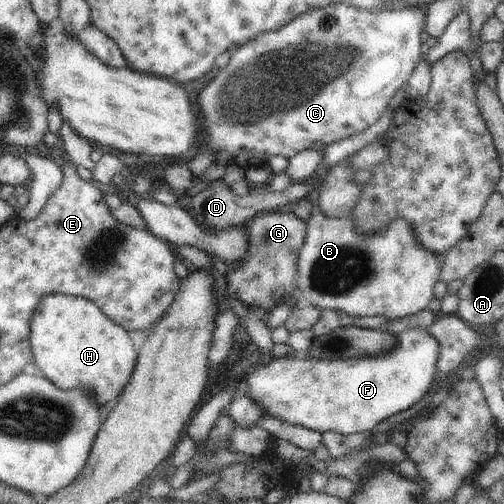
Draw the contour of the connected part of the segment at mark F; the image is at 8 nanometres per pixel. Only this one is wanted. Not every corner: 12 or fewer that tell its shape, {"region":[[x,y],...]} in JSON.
{"region":[[428,329],[376,358],[298,353],[235,380],[263,414],[372,430],[437,374]]}

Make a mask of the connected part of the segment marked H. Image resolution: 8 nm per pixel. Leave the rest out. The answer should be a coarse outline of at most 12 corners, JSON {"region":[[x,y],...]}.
{"region":[[52,293],[29,318],[36,374],[104,406],[138,351],[86,297]]}

